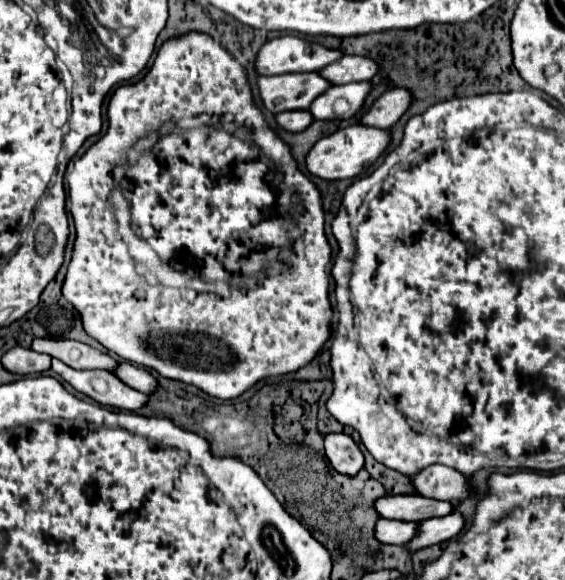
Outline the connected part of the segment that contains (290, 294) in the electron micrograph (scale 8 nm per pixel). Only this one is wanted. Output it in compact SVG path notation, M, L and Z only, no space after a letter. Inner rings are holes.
M190 34L190 36L182 36L182 38L178 38L178 40L168 40L168 42L166 42L166 44L162 44L162 48L160 48L160 50L158 50L158 54L156 54L156 60L154 60L154 64L152 64L152 68L150 68L150 70L148 70L148 74L146 74L146 76L144 76L144 78L142 78L142 80L140 80L140 82L136 82L136 84L130 84L130 86L120 86L120 88L116 88L116 90L114 90L114 94L112 94L112 98L110 98L110 104L108 104L108 132L106 132L106 134L104 134L104 138L102 138L102 140L98 140L98 142L96 142L96 144L94 144L94 146L90 146L90 148L88 148L88 152L86 152L86 154L84 154L84 156L82 156L82 158L78 158L78 160L76 160L76 164L74 164L74 170L72 170L72 172L70 172L70 176L68 176L68 194L70 194L70 202L72 202L72 206L70 206L70 210L72 210L72 216L74 216L74 224L76 224L76 244L74 244L74 256L72 256L72 262L70 262L70 266L68 266L68 274L66 274L66 280L64 280L64 286L62 286L62 294L64 294L64 296L66 296L66 298L68 298L68 300L70 300L70 302L72 302L72 304L74 304L74 308L78 308L78 312L80 312L80 316L82 316L82 322L84 322L84 328L86 328L86 332L88 332L88 334L90 334L90 336L94 336L94 338L96 338L96 340L98 340L98 342L100 342L100 344L102 344L102 346L104 346L104 348L108 348L108 350L112 350L112 352L116 352L116 354L118 354L118 356L120 356L120 358L124 358L124 360L128 360L128 362L132 362L132 364L138 364L138 366L146 366L146 368L152 368L152 370L156 370L156 372L158 372L158 374L160 374L160 376L164 376L164 378L170 378L170 380L180 380L180 382L186 382L186 384L192 384L192 386L196 386L196 388L200 388L200 390L202 390L202 392L206 392L206 394L208 394L208 396L212 396L212 398L220 398L220 400L232 400L232 398L236 398L236 396L240 396L240 394L242 394L242 392L246 392L246 390L248 390L248 388L250 388L250 386L252 386L252 384L256 384L256 382L258 382L258 380L262 380L262 378L266 378L266 376L280 376L280 374L288 374L288 372L296 372L296 370L298 370L298 368L302 368L302 366L306 366L306 364L308 364L308 362L310 362L310 360L312 360L312 358L314 358L314 356L316 356L316 354L318 354L318 352L320 352L320 348L322 348L322 346L324 346L324 342L326 342L326 340L328 340L328 338L330 338L330 318L332 318L332 306L330 306L330 300L328 300L328 272L326 272L326 266L328 266L328 264L330 264L330 246L328 246L328 242L326 242L326 236L324 236L324 212L322 212L322 194L320 194L320 190L318 190L318 188L316 188L316 186L314 186L314 184L312 184L312 180L311 180L311 179L310 179L310 177L309 177L309 176L308 176L308 175L305 175L305 174L303 174L303 173L302 173L302 172L299 172L299 168L298 168L298 165L297 165L297 162L296 162L296 161L295 161L295 160L294 160L294 158L293 158L293 156L292 156L292 154L291 154L291 153L288 153L288 154L286 154L286 152L290 152L290 150L288 150L288 148L286 148L286 144L282 144L282 140L278 140L278 136L276 136L276 134L274 134L274 130L270 130L270 128L268 128L268 124L267 124L267 123L266 123L266 121L265 121L265 118L264 118L264 115L263 115L263 113L262 113L262 111L261 111L261 110L260 110L260 109L259 109L259 108L256 108L256 106L254 106L254 104L252 104L252 92L250 92L250 86L248 86L248 82L246 82L246 72L244 72L244 68L242 68L242 66L240 66L240 64L238 64L238 62L236 62L236 60L234 60L234 58L232 58L232 54L230 54L230 52L228 52L228 50L224 50L224 48L222 48L222 46L220 46L220 44L218 44L218 42L216 42L216 40L210 40L210 36L202 36L202 34ZM202 114L208 114L208 116L210 116L210 118L212 118L212 122L214 122L214 123L211 123L211 124L206 124L206 125L203 125L203 126L201 126L201 127L199 127L199 128L194 128L194 130L186 130L186 132L184 132L184 134L170 134L170 136L164 136L164 138L162 138L162 140L158 140L158 144L156 144L156 148L154 148L154 152L146 152L146 154L142 154L142 156L140 156L140 158L138 158L138 162L136 162L136 164L134 164L134 166L132 166L132 168L130 168L130 170L128 170L128 176L130 176L130 180L132 180L132 184L134 184L134 186L132 186L132 190L124 190L124 192L126 192L126 196L128 196L128 198L130 198L130 204L132 204L132 222L134 222L134 224L138 224L138 226L140 226L140 234L142 234L142 236L144 236L144 238L146 238L146 242L148 242L148 244L150 244L150 246L152 246L152 248L154 248L154 250L156 250L156 252L158 252L158 254L160 254L160 256L162 256L162 258L184 258L184 260L182 260L182 262L184 262L184 264L190 264L190 266L192 266L192 268L194 268L194 258L196 258L196 260L199 260L199 263L200 263L200 265L201 265L201 268L200 268L200 265L199 265L199 270L200 270L200 271L201 271L201 272L202 272L202 274L203 274L203 275L204 275L204 277L205 277L205 278L208 278L208 280L226 280L226 283L227 283L227 284L228 284L228 286L229 286L229 288L230 288L230 291L231 291L231 296L230 296L230 297L229 297L229 298L218 298L218 296L216 296L216 294L206 294L206 292L202 292L202 294L198 294L198 292L194 292L194 290L190 290L190 292L186 292L186 288L184 288L184 290L168 290L168 288L163 288L163 286L162 286L162 285L160 285L160 286L150 286L150 284L149 284L149 283L148 283L148 282L147 282L147 281L146 281L146 280L145 280L145 278L144 278L144 276L142 276L142 275L141 275L141 274L139 274L139 273L140 273L140 271L136 271L136 270L135 270L135 263L134 263L134 260L132 260L132 258L130 258L130 256L124 256L124 255L125 255L125 254L122 254L122 248L123 248L123 246L126 246L126 245L127 245L127 244L126 244L126 243L125 243L125 241L123 241L123 240L122 240L122 239L121 239L121 237L120 237L120 234L118 234L118 230L116 230L116 214L114 214L114 212L112 212L112 210L110 210L110 208L108 208L108 206L106 206L106 200L108 200L108 194L110 194L110 192L112 192L112 190L114 190L114 186L116 186L116 184L114 184L114 178L112 178L112 172L114 172L114 168L116 168L116 166L120 166L120 164L122 164L122 162L126 162L126 156L128 156L128 150L130 150L130 148L132 148L132 146L136 146L136 142L138 142L138 140L140 140L140 138L144 138L144 136L148 136L148 134L152 134L152 132L156 132L156 130L160 130L160 128L162 128L162 126L164 126L164 124L166 124L166 122L170 122L170 120L172 120L172 122L178 122L178 120L182 120L182 118L198 118L198 116L202 116ZM264 176L266 176L266 177L268 177L268 178L269 178L269 179L268 179L268 182L269 182L269 183L270 183L270 184L272 184L272 186L274 186L274 187L275 187L275 188L276 188L276 189L277 189L277 190L279 190L279 191L284 191L284 190L285 190L285 189L287 189L287 188L288 188L288 189L290 189L290 190L292 190L292 192L294 192L294 194L296 194L296 198L298 198L298 208L299 208L299 209L300 209L300 214L298 214L298 218L296 218L296 220L294 220L294 214L293 214L293 213L289 213L289 212L286 212L286 211L280 211L280 210L278 210L278 204L276 204L276 200L278 200L278 196L276 196L276 194L274 194L274 190L272 190L272 188L270 188L270 184L268 184L268 182L266 182L266 178L264 178ZM256 224L262 224L262 226L266 226L266 234L268 234L268 240L270 240L270 244L272 244L272 246L270 246L270 248L266 248L266 250L260 250L260 252L256 252L256 250L254 250L254 252L250 252L250 250L248 250L248 248L246 248L246 246L244 246L244 244L240 244L240 240L242 240L242 238L244 238L244 236L246 236L246 234L248 234L248 232L252 232L252 228L254 228L254 226L256 226Z

